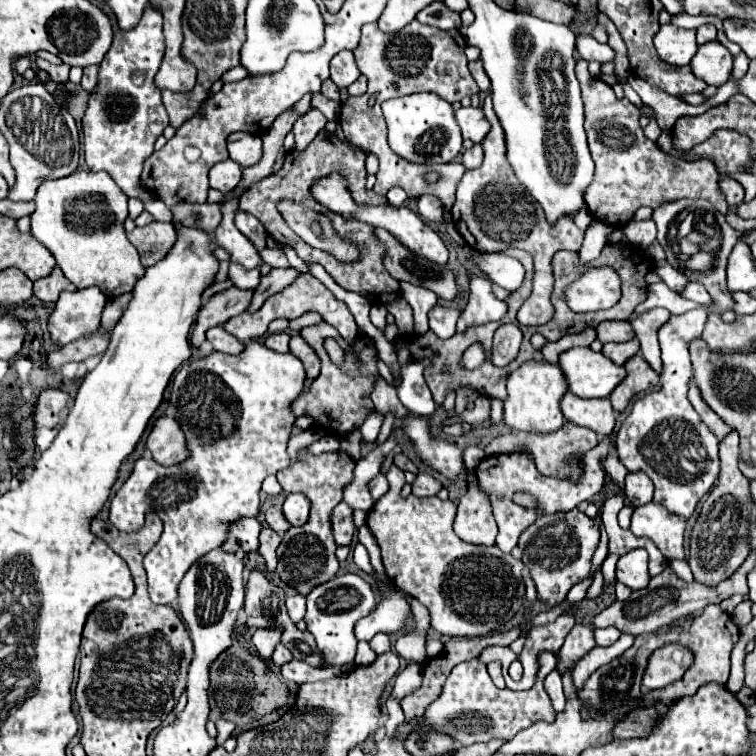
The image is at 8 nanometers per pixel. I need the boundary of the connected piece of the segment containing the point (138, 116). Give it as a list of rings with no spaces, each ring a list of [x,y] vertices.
[[[147,7],[137,27],[115,35],[111,49],[101,61],[99,83],[91,93],[89,107],[83,117],[83,153],[91,171],[107,171],[127,197],[141,199],[149,205],[149,213],[155,221],[171,221],[173,215],[169,207],[139,185],[143,161],[153,153],[155,139],[169,125],[169,117],[161,101],[161,89],[153,81],[165,51],[161,21],[161,13]]]

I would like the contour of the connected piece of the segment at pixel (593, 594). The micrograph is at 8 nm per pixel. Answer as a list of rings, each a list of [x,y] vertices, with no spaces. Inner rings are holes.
[[[597,569],[597,575],[593,577],[593,583],[591,583],[591,587],[587,589],[587,599],[597,599],[601,593],[605,591],[605,581],[603,581],[603,573],[601,573],[601,569]]]

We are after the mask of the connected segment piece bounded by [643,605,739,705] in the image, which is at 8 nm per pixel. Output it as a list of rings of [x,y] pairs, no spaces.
[[[707,605],[703,609],[703,613],[699,617],[693,619],[691,623],[691,639],[689,639],[689,649],[695,653],[695,661],[689,667],[689,671],[685,673],[685,677],[681,681],[675,681],[663,689],[657,691],[647,691],[643,695],[643,703],[651,705],[653,701],[663,701],[665,705],[669,705],[669,701],[675,701],[683,695],[693,695],[701,685],[717,681],[721,685],[727,683],[729,677],[729,655],[735,647],[735,643],[739,641],[739,629],[737,625],[731,621],[731,615],[727,615],[719,605]]]

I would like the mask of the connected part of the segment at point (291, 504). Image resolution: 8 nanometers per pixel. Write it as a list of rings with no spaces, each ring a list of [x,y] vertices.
[[[289,493],[285,503],[283,503],[283,515],[289,521],[289,525],[293,525],[293,527],[303,525],[307,521],[307,517],[309,517],[307,497],[297,495],[297,493]]]

